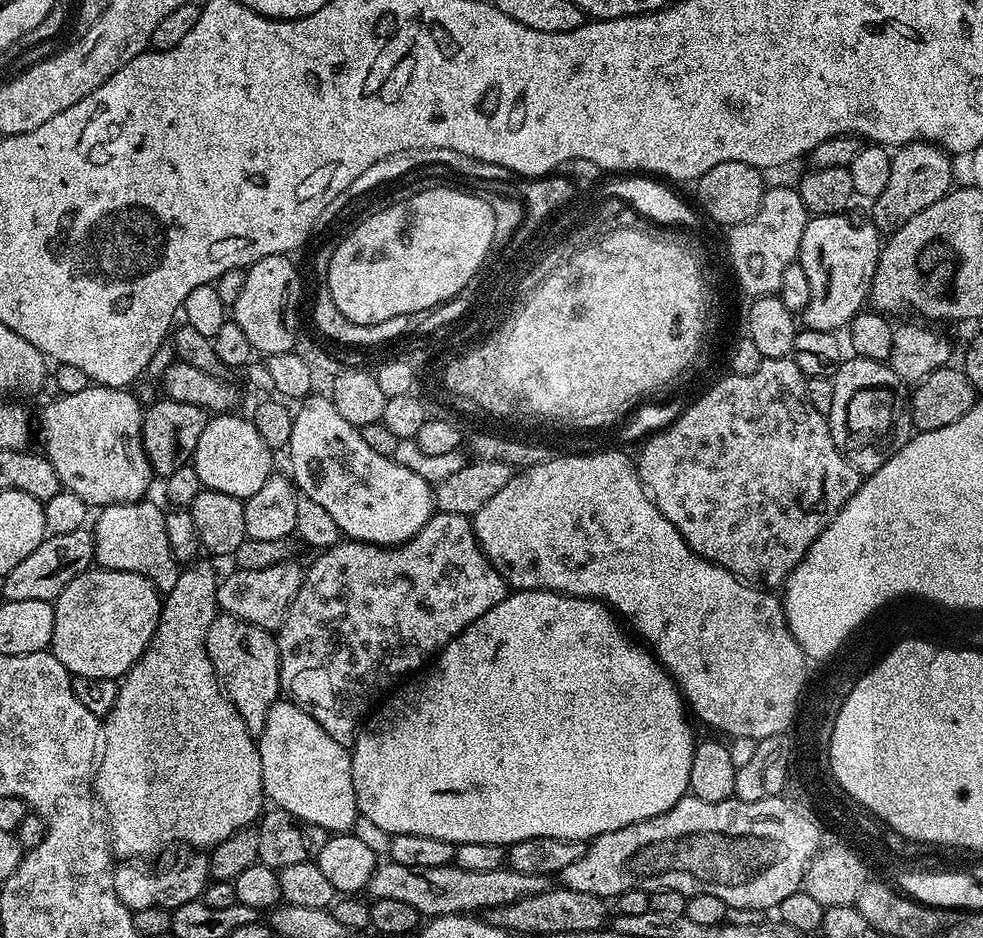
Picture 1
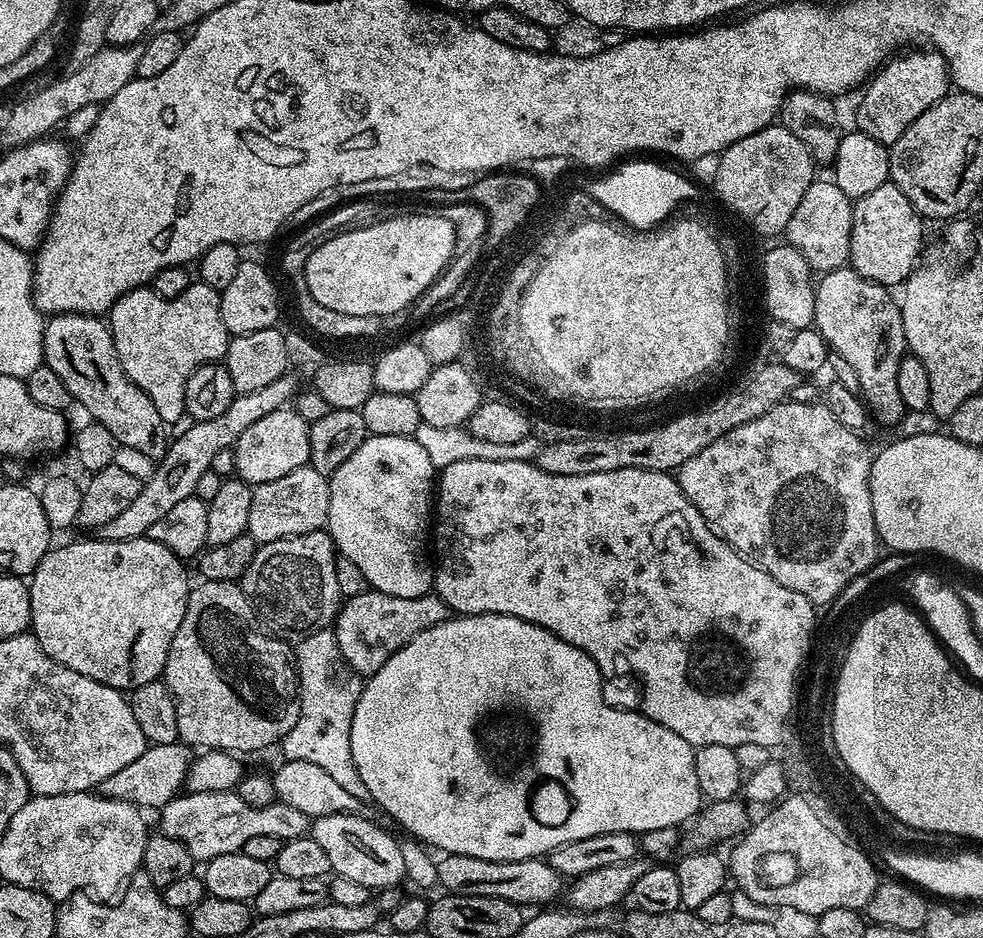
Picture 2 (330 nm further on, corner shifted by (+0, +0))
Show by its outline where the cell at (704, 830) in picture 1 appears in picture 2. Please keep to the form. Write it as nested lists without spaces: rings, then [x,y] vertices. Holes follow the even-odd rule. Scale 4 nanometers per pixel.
[[[785,795],[782,800],[775,806],[769,807],[768,812],[760,821],[753,823],[748,831],[735,841],[736,849],[732,852],[732,860],[730,856],[730,876],[750,899],[756,904],[765,904],[768,908],[793,908],[796,912],[805,912],[809,918],[821,916],[826,910],[834,910],[837,906],[846,906],[847,908],[855,908],[857,910],[867,909],[870,898],[874,898],[874,890],[882,883],[881,877],[876,877],[876,868],[872,865],[872,860],[863,852],[860,844],[851,844],[846,842],[846,838],[837,832],[835,827],[821,813],[812,809],[812,804],[806,802],[800,796]]]

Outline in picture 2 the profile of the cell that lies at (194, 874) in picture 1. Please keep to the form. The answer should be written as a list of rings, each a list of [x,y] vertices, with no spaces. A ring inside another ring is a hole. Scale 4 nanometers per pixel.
[[[189,792],[176,796],[164,808],[159,809],[159,831],[164,835],[182,842],[186,850],[190,850],[193,861],[207,862],[222,854],[230,854],[243,849],[250,838],[258,838],[258,834],[270,834],[270,838],[293,840],[305,835],[310,828],[310,817],[302,814],[302,810],[294,810],[294,806],[282,803],[270,806],[250,806],[231,792]]]

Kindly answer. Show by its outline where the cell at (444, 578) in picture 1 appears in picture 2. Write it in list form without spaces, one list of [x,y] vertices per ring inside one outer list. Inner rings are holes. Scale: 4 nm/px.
[[[369,590],[349,596],[341,603],[334,621],[340,659],[347,667],[349,664],[353,668],[353,673],[361,672],[356,674],[367,678],[377,672],[399,648],[406,646],[410,638],[422,634],[422,630],[430,626],[438,626],[449,616],[450,609],[435,594],[418,598],[394,598],[390,594]]]

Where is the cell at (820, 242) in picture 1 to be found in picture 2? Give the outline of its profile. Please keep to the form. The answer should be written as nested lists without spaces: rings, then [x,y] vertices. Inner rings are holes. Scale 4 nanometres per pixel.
[[[891,182],[878,186],[878,190],[855,201],[852,213],[854,222],[848,255],[850,267],[875,284],[903,285],[909,274],[917,268],[926,244],[925,221],[920,213],[914,210],[906,194],[902,194],[902,190],[898,190],[898,186]]]

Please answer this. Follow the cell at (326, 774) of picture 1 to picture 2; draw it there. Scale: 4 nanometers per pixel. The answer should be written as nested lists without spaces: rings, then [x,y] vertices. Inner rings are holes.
[[[345,814],[342,816],[318,816],[311,821],[310,834],[318,846],[322,846],[324,853],[330,858],[330,866],[335,875],[351,878],[369,890],[392,890],[396,883],[405,879],[402,860],[401,841],[395,840],[384,828],[379,828],[372,820],[367,820],[364,814]]]

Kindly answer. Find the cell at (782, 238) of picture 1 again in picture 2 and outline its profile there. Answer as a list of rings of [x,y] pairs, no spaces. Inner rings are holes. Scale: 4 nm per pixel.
[[[813,179],[810,190],[802,194],[802,202],[794,209],[786,229],[787,243],[792,244],[806,258],[813,273],[832,272],[835,268],[845,267],[849,263],[850,238],[852,237],[853,201],[842,190],[838,190],[835,179]]]

